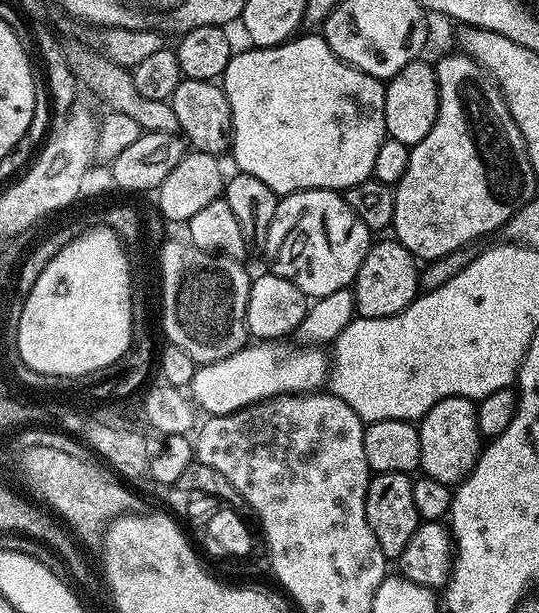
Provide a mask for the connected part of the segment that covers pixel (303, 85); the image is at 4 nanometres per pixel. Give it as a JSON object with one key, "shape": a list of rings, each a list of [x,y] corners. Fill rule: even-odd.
{"shape":[[[314,31],[307,33],[307,37],[298,35],[267,49],[246,47],[243,53],[235,52],[220,78],[232,107],[232,158],[237,168],[256,175],[260,183],[268,183],[279,195],[299,193],[302,189],[345,191],[356,183],[371,180],[376,155],[388,139],[384,123],[385,84],[341,61],[328,47],[325,37]]]}

